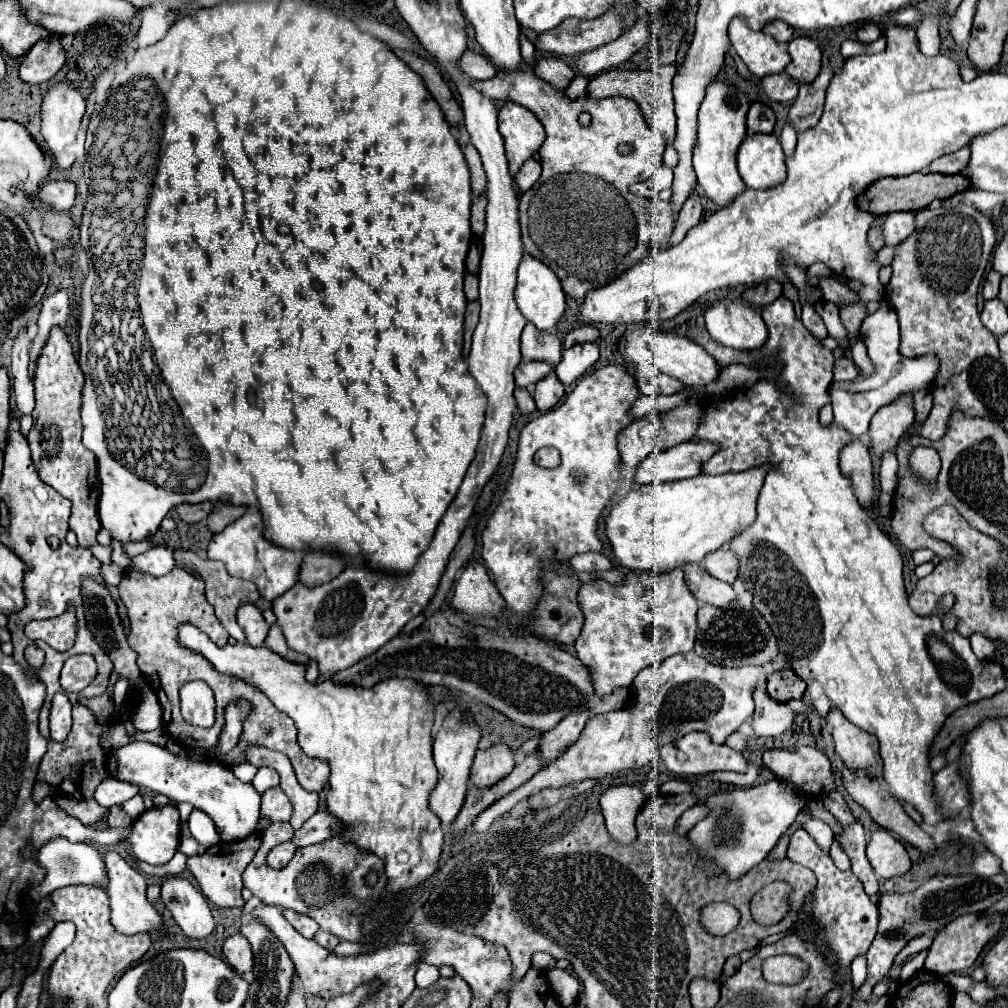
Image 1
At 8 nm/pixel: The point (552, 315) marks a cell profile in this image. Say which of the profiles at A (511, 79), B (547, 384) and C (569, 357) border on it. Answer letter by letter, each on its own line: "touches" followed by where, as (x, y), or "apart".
A: touches (549, 267)
B: apart
C: apart

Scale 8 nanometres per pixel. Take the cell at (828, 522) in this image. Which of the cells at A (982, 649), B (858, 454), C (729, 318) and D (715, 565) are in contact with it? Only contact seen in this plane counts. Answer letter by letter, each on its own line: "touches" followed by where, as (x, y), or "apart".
A: touches (973, 650)
B: touches (850, 479)
C: touches (741, 348)
D: touches (737, 559)

